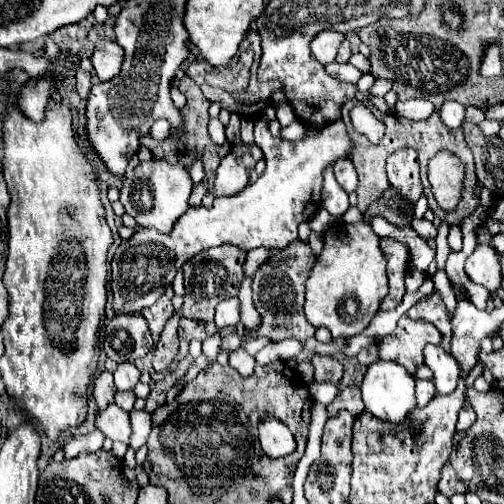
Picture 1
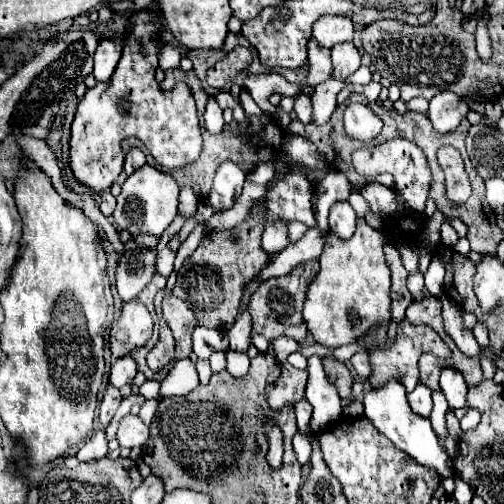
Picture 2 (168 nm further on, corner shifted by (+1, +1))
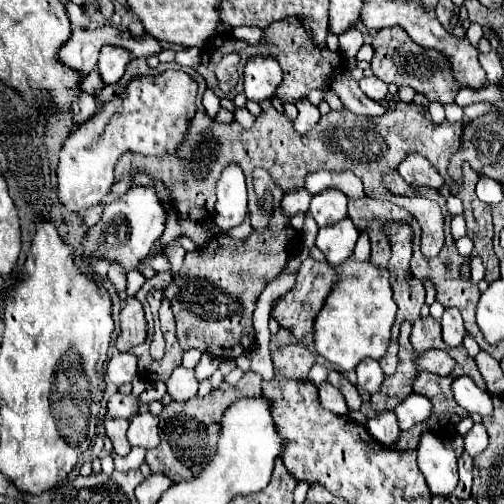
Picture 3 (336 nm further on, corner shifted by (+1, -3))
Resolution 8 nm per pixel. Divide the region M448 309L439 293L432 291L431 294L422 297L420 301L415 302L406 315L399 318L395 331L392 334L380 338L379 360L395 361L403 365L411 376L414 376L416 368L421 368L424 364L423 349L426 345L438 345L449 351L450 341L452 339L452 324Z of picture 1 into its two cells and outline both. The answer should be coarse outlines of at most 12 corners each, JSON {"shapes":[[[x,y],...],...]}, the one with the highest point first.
{"shapes":[[[439,293],[415,302],[406,314],[412,320],[428,321],[444,338],[448,352],[452,320]],[[399,318],[380,338],[379,360],[395,361],[414,376],[424,347],[441,346],[435,325]]]}

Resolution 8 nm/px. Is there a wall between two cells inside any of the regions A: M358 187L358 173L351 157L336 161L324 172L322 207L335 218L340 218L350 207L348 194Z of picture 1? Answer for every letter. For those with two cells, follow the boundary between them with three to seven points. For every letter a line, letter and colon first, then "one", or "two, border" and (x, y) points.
A: two, border (332, 168), (331, 170), (337, 182), (348, 193)

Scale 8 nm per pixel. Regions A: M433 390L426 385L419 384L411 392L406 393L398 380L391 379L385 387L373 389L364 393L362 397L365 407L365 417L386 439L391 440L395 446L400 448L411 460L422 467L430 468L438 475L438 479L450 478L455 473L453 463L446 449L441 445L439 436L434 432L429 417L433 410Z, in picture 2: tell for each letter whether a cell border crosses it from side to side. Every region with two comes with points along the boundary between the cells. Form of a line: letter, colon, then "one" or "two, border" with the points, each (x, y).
A: two, border (407, 393), (406, 398), (409, 407), (417, 415), (428, 418)

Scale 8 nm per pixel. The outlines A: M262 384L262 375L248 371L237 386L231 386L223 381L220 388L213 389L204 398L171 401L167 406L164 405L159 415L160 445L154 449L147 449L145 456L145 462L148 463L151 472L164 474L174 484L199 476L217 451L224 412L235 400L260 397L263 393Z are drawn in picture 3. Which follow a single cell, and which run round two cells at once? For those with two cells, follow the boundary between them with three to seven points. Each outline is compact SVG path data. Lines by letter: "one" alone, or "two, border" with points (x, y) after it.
A: one

